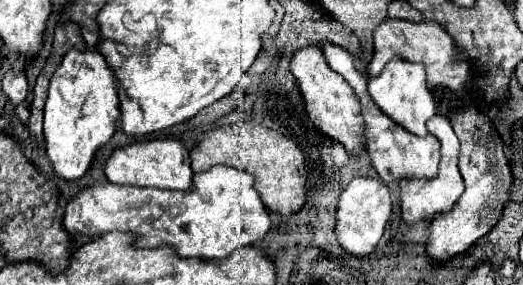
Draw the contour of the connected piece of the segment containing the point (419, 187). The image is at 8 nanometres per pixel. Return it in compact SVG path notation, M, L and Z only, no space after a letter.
M435 115L427 121L427 131L431 135L435 135L441 143L441 163L439 163L439 173L437 177L433 179L401 179L399 181L399 187L401 187L401 213L403 213L403 219L405 223L413 225L413 223L419 223L421 219L431 219L435 217L437 213L443 213L443 211L449 211L451 205L461 197L463 193L463 179L461 179L461 173L459 173L459 167L457 167L457 159L459 159L459 139L449 123L447 117L443 115Z

